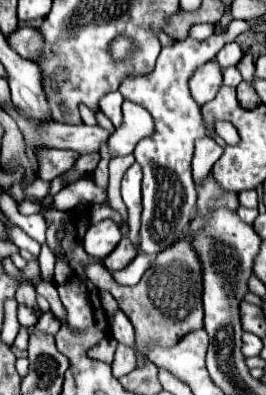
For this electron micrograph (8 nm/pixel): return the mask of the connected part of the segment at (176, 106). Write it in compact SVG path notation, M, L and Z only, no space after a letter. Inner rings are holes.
M215 33L205 41L191 41L191 37L183 41L175 41L165 45L159 53L157 67L139 77L129 77L121 83L119 93L125 99L131 99L145 107L153 121L155 131L147 139L141 139L133 151L137 163L143 167L143 213L141 213L141 251L147 255L157 255L165 251L173 243L177 243L189 227L189 221L195 211L197 191L191 179L191 159L195 141L201 137L213 137L207 129L205 119L201 115L201 107L189 93L189 79L197 67L211 61L217 51L229 41L229 33Z

